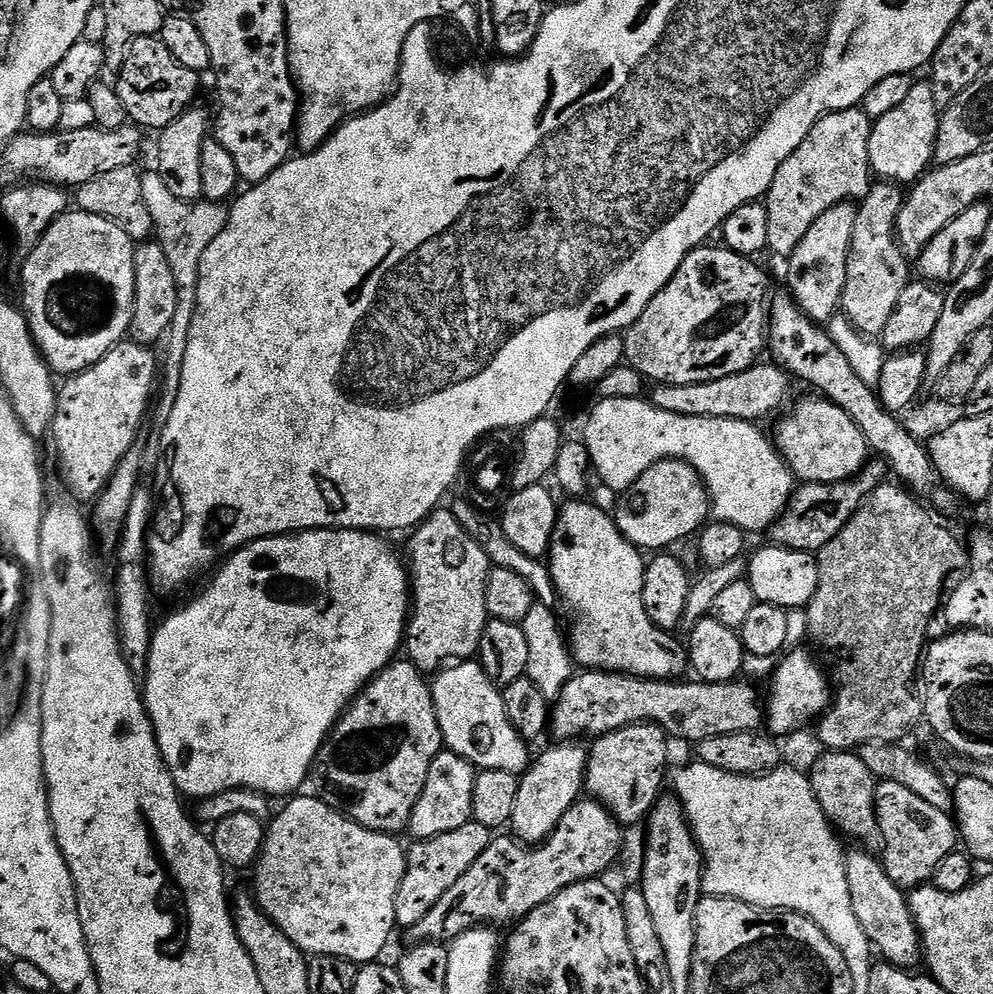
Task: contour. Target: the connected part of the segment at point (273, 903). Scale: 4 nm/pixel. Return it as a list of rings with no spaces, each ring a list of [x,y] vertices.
[[[297,795],[295,798],[289,799],[288,804],[276,817],[271,817],[270,823],[266,828],[264,837],[264,849],[260,851],[260,859],[255,865],[256,872],[256,892],[254,891],[254,899],[259,904],[260,909],[271,918],[274,923],[280,927],[282,934],[286,934],[286,938],[290,938],[290,942],[294,942],[294,946],[298,946],[301,952],[309,957],[317,956],[337,956],[343,960],[351,960],[357,966],[370,964],[381,959],[380,956],[384,952],[384,947],[388,944],[388,939],[392,936],[392,931],[397,931],[396,922],[396,895],[400,889],[400,883],[404,877],[404,865],[406,863],[405,845],[400,845],[395,835],[386,832],[375,832],[369,828],[364,828],[361,824],[355,824],[349,816],[345,816],[343,812],[332,808],[319,795],[304,796]]]

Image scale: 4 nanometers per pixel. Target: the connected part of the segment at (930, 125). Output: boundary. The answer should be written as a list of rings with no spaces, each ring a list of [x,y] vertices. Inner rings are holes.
[[[913,83],[906,99],[873,123],[870,134],[869,169],[875,175],[877,172],[880,175],[877,177],[881,181],[891,182],[897,186],[915,185],[929,171],[936,155],[936,139],[941,115],[941,108],[934,102],[931,83]]]

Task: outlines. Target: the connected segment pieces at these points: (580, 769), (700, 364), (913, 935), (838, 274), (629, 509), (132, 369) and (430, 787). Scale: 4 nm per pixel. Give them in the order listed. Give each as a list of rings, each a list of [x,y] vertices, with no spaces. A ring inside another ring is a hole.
[[[560,742],[555,746],[557,748],[546,749],[537,760],[535,757],[528,771],[520,776],[518,799],[510,828],[521,844],[543,844],[556,829],[558,822],[562,822],[566,810],[570,810],[585,791],[588,748],[580,742]]]
[[[726,247],[692,249],[670,282],[646,306],[644,313],[623,333],[624,358],[641,376],[656,384],[697,384],[730,378],[761,359],[772,315],[768,276],[755,259],[740,256]]]
[[[860,850],[860,851],[864,851],[864,852],[849,851],[847,853],[848,881],[850,882],[851,898],[852,898],[852,901],[854,902],[854,912],[858,914],[858,922],[862,922],[862,930],[866,930],[866,934],[868,935],[868,940],[869,942],[872,943],[873,949],[875,949],[875,951],[879,953],[879,955],[881,952],[881,954],[884,955],[881,957],[883,957],[883,959],[887,961],[887,963],[893,964],[893,966],[895,966],[896,968],[902,968],[905,970],[915,969],[914,967],[915,964],[917,963],[919,965],[922,960],[922,945],[920,942],[920,931],[916,929],[916,920],[914,917],[912,917],[912,907],[908,905],[908,896],[906,895],[905,889],[897,888],[895,882],[891,880],[890,877],[887,876],[887,874],[885,874],[883,863],[881,863],[881,861],[877,859],[877,857],[875,860],[875,858],[872,857],[875,855],[873,855],[871,851],[868,851],[868,850]]]
[[[852,202],[835,204],[830,210],[826,210],[826,214],[822,214],[822,218],[818,218],[818,222],[810,226],[806,238],[798,242],[792,255],[787,257],[788,284],[792,287],[790,295],[811,320],[831,321],[840,308],[840,299],[846,286],[850,242],[854,238],[856,210],[857,205]]]
[[[663,460],[654,466],[650,466],[650,470],[646,470],[646,474],[642,474],[642,478],[638,478],[638,482],[632,489],[623,493],[620,505],[614,511],[614,519],[616,525],[620,527],[620,532],[624,537],[641,550],[647,548],[656,548],[652,550],[668,550],[671,544],[676,544],[679,540],[684,540],[687,536],[695,537],[709,523],[710,520],[710,497],[708,495],[708,487],[704,484],[704,479],[700,476],[699,471],[693,464],[687,464],[685,460]]]
[[[121,342],[112,347],[104,357],[94,366],[90,366],[85,372],[77,372],[75,376],[65,379],[62,387],[59,389],[56,398],[56,416],[52,419],[52,426],[50,429],[50,436],[56,439],[56,456],[60,459],[60,472],[64,475],[64,484],[69,488],[72,493],[75,494],[81,501],[89,500],[89,502],[95,501],[104,488],[107,486],[108,481],[115,472],[115,468],[121,462],[123,456],[131,450],[132,447],[138,444],[138,438],[136,435],[140,432],[140,427],[144,424],[144,415],[148,412],[148,399],[152,395],[157,395],[158,392],[158,377],[162,372],[162,364],[156,356],[151,347],[147,344],[134,344],[131,342]]]
[[[441,750],[430,764],[430,774],[426,776],[426,786],[412,811],[410,832],[416,840],[438,838],[440,834],[450,834],[458,826],[466,826],[472,820],[476,765],[457,752]]]

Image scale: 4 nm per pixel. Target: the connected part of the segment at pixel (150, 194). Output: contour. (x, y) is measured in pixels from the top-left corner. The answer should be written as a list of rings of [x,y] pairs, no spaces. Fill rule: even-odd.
[[[156,170],[148,173],[145,171],[140,181],[142,194],[146,198],[146,210],[150,210],[155,239],[162,246],[162,250],[166,250],[166,258],[170,261],[170,270],[174,273],[174,282],[178,286],[178,310],[174,314],[172,328],[166,337],[168,353],[163,357],[162,364],[182,368],[190,326],[196,313],[202,254],[206,254],[206,246],[210,246],[210,242],[214,242],[214,238],[222,234],[228,221],[228,208],[220,202],[192,203],[174,198],[174,194],[166,190],[166,182],[162,182],[159,171]]]

